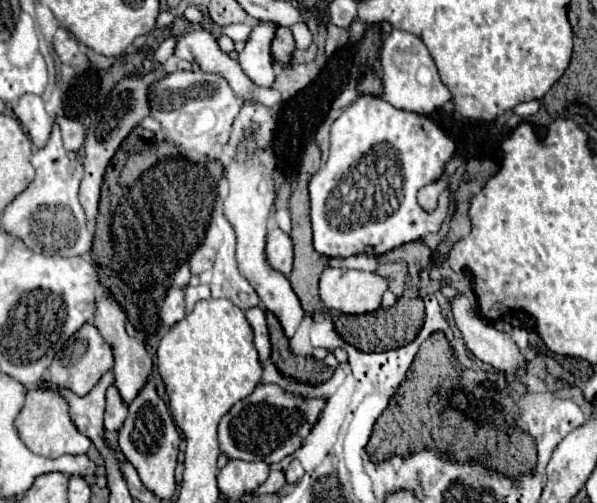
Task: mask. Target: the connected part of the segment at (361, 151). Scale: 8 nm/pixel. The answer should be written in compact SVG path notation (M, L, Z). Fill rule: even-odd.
M363 95L359 97L355 103L351 103L343 113L341 117L333 123L331 127L331 153L329 153L329 159L325 163L325 167L313 175L313 185L309 183L309 195L311 195L311 223L313 223L313 243L315 243L315 249L317 253L323 253L327 257L351 257L351 255L357 255L357 253L367 253L367 255L383 255L391 249L395 249L397 245L403 245L403 243L409 243L409 241L415 241L415 239L421 239L425 233L433 233L441 227L441 221L445 219L447 215L447 207L449 207L449 195L443 193L441 195L441 201L439 201L439 207L437 211L433 213L427 213L419 207L417 203L417 191L427 185L427 183L433 183L441 171L445 169L447 161L451 159L455 151L455 141L443 131L439 129L439 125L435 121L431 121L429 117L423 117L423 115L417 115L417 113L409 113L409 111L401 111L401 109L395 109L391 107L389 103L381 101L379 97L373 97L373 95Z

